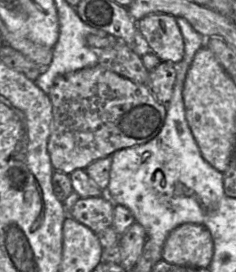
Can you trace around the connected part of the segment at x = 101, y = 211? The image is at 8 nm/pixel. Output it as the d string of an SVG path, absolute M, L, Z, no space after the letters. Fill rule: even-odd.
M106 194L79 198L68 215L97 234L112 226L114 205Z

